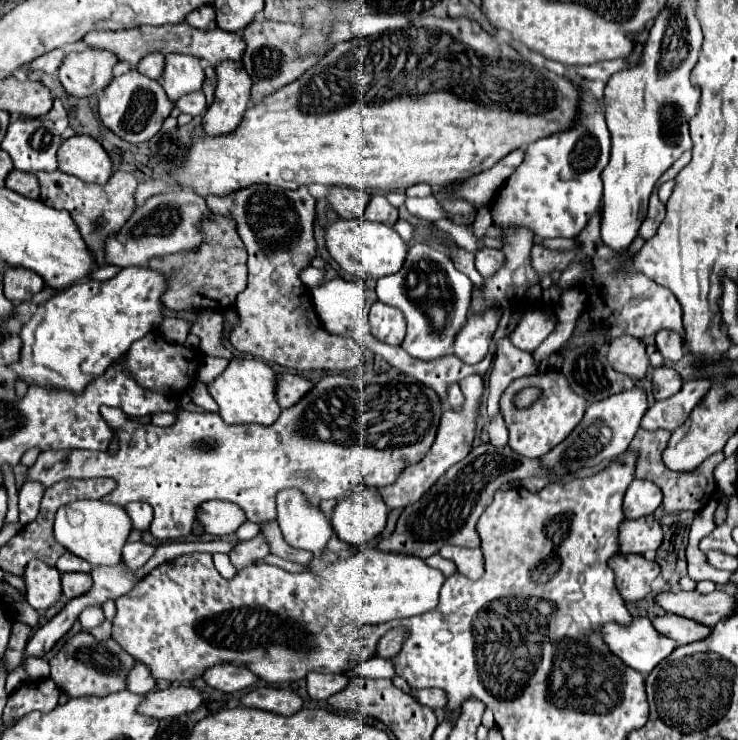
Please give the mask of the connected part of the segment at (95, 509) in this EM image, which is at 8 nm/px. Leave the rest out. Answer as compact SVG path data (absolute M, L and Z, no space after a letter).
M90 499L64 505L62 509L58 509L54 523L56 541L62 543L76 557L88 561L92 567L118 565L118 561L122 561L122 545L128 541L130 531L130 515L124 507Z

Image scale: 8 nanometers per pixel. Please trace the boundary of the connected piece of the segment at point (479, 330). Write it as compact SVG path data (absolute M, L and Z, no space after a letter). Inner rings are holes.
M488 309L482 317L470 317L454 339L454 355L468 365L480 363L488 353L500 317L502 309Z

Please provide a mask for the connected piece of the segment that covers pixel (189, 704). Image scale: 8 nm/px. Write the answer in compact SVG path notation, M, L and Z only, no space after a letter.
M190 685L186 687L170 687L166 691L150 691L144 695L142 705L138 705L138 713L148 717L176 717L182 713L190 713L202 703L202 693Z

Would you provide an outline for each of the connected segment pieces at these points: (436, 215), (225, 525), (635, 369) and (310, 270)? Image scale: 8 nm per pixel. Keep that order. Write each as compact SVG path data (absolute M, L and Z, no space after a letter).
M433 195L424 198L407 198L405 206L415 217L434 222L446 218L446 214Z
M206 501L200 507L198 521L206 529L206 533L224 537L234 533L246 521L246 515L242 513L242 509L238 509L238 505L230 501Z
M622 335L616 337L610 343L610 351L608 351L608 363L612 365L614 371L624 373L632 379L644 379L650 367L648 355L646 355L646 345L630 335Z
M306 267L300 271L300 281L306 285L306 287L316 287L320 281L324 279L324 271L322 269L314 269L314 267Z

